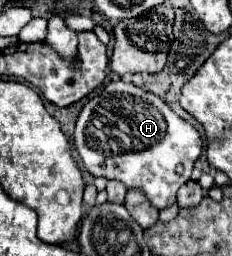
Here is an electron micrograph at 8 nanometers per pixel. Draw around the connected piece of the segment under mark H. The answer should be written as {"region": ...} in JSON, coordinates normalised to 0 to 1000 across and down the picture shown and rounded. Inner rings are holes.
{"region":[[[478,313],[444,344],[444,359],[409,367],[341,438],[332,484],[323,484],[323,578],[375,656],[401,688],[444,688],[461,703],[513,703],[539,727],[599,727],[625,742],[651,797],[685,820],[754,797],[754,750],[772,727],[815,711],[832,633],[858,617],[875,586],[875,547],[841,492],[823,492],[806,469],[763,453],[677,367],[616,352],[565,320],[530,313]],[[789,641],[789,680],[763,680],[754,656]]]}

